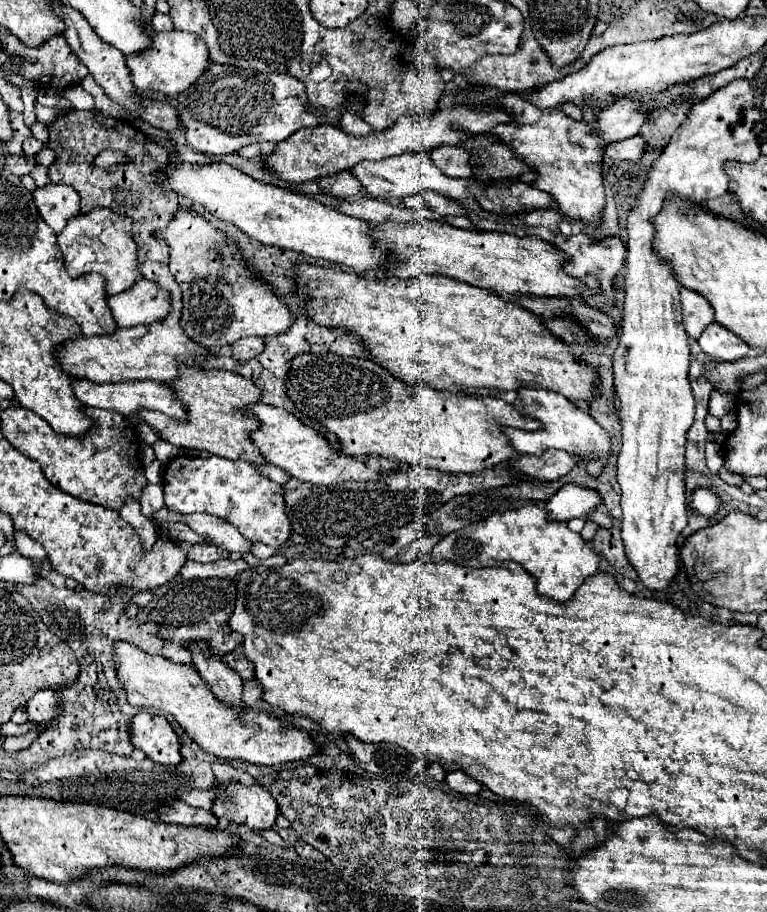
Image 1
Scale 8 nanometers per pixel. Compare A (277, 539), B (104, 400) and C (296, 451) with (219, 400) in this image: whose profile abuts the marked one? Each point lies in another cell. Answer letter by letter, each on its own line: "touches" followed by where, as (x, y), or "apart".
A: touches (232, 459)
B: touches (165, 413)
C: touches (255, 430)

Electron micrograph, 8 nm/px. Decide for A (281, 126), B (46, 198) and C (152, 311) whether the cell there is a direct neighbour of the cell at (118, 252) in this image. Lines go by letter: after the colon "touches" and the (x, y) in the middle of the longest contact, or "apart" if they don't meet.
A: apart
B: touches (67, 223)
C: touches (126, 289)

